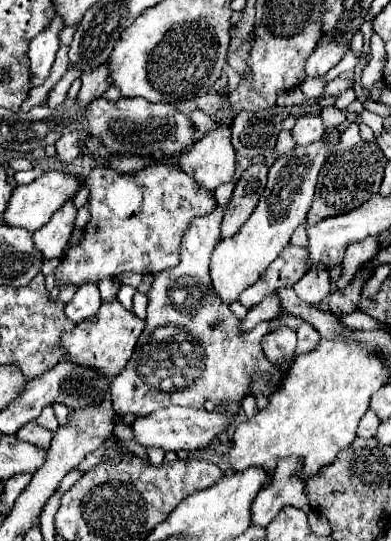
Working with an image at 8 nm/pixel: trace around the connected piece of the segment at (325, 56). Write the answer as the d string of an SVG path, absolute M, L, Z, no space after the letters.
M321 40L315 52L307 58L307 78L327 74L335 64L341 62L341 58L347 52L349 52L349 46L339 46L339 42Z

